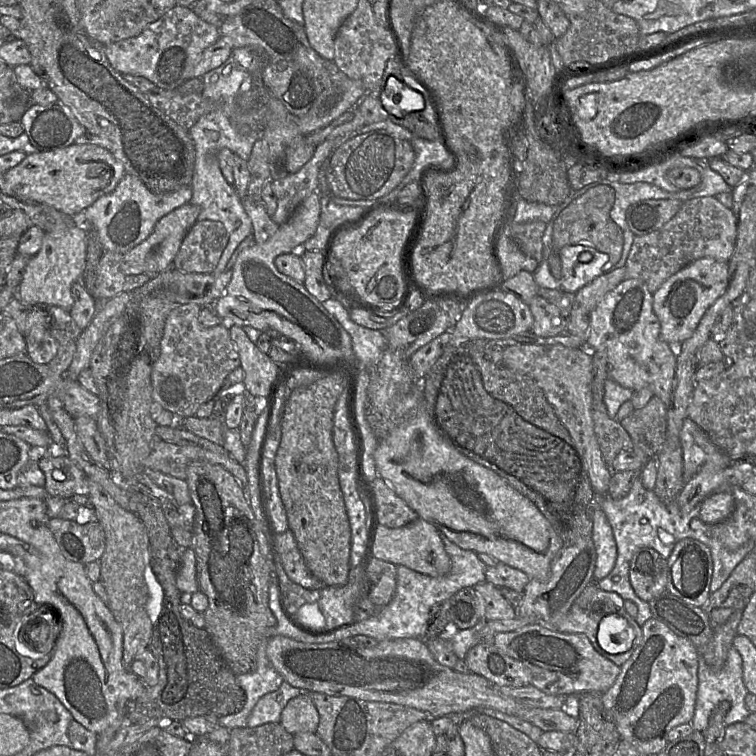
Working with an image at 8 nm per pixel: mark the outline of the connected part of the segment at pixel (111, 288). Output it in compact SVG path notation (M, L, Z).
M105 251L99 261L92 296L98 302L104 302L119 293L132 291L147 283L152 277L149 274L125 275L120 270L124 254Z

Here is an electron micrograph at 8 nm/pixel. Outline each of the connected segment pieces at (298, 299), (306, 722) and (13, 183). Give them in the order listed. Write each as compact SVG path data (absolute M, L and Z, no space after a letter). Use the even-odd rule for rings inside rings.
M315 191L298 205L286 222L279 225L278 230L270 239L261 244L255 243L239 254L233 267L232 278L224 294L212 305L206 306L212 306L223 323L240 327L251 326L261 332L278 332L300 348L307 362L322 366L344 366L357 381L360 367L353 353L350 335L302 283L279 272L274 263L278 255L297 252L300 245L314 235L319 224L320 210L319 192Z
M301 693L287 703L281 713L280 723L289 733L315 733L319 724L319 713L311 697Z
M72 144L26 155L22 162L3 173L3 178L15 195L81 219L84 210L101 196L112 193L125 174L123 164L109 150L93 144Z

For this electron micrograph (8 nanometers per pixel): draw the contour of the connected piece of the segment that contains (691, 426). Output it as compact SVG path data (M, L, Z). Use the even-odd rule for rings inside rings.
M686 417L681 428L679 439L683 457L683 479L688 482L706 460L706 454L694 440L694 431L700 428L691 418Z

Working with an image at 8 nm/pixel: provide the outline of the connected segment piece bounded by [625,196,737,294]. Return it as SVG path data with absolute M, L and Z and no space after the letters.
M707 196L684 201L678 212L660 229L634 238L626 261L626 279L643 281L651 293L655 293L671 276L691 262L710 257L717 261L728 262L734 253L737 238L737 219L732 209L721 204L716 197Z

